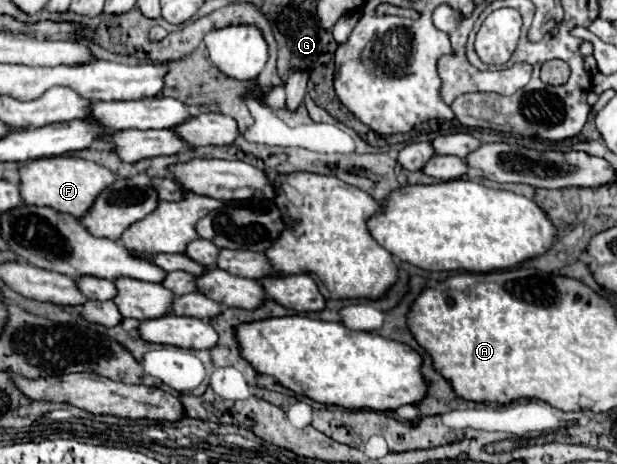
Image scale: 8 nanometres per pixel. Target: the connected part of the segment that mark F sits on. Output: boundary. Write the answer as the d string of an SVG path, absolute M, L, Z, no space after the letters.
M53 156L53 158L37 158L37 160L25 162L19 168L19 178L21 178L19 192L25 204L49 206L57 212L65 212L79 218L89 210L89 206L93 204L93 198L97 198L97 194L105 190L105 186L113 184L115 174L83 158Z

